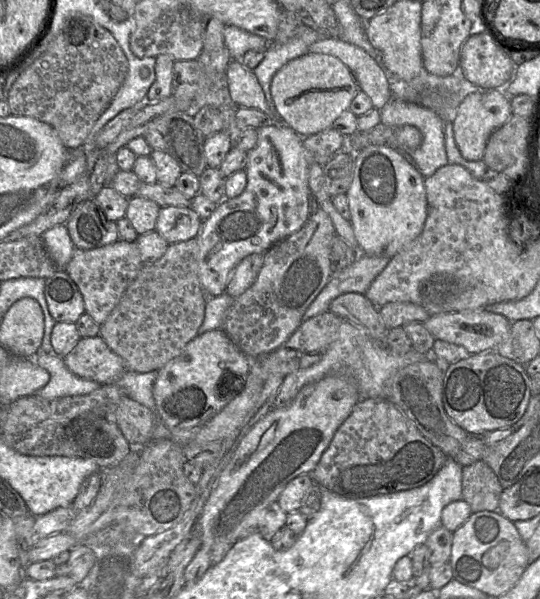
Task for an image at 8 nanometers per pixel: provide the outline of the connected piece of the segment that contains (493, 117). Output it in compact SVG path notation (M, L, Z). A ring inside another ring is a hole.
M497 90L474 92L466 96L453 122L455 142L461 155L470 161L483 160L490 135L512 116L511 100Z

